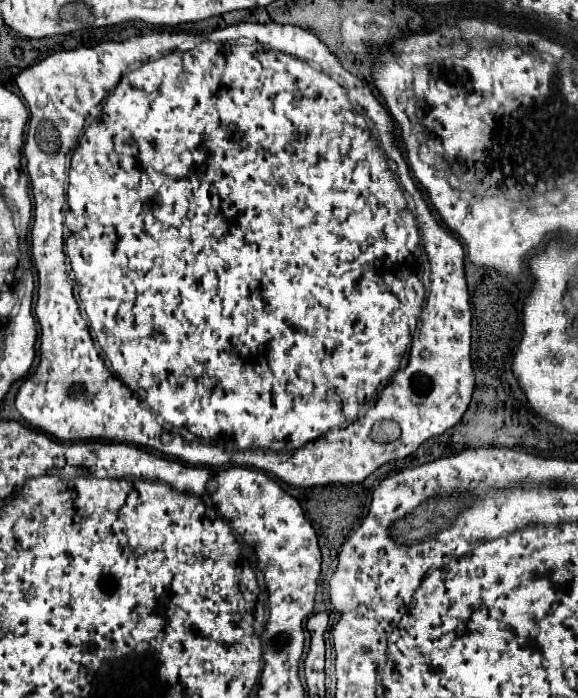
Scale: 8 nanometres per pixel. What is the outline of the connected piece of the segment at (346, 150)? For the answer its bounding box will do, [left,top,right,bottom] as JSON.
[15,22,475,488]

